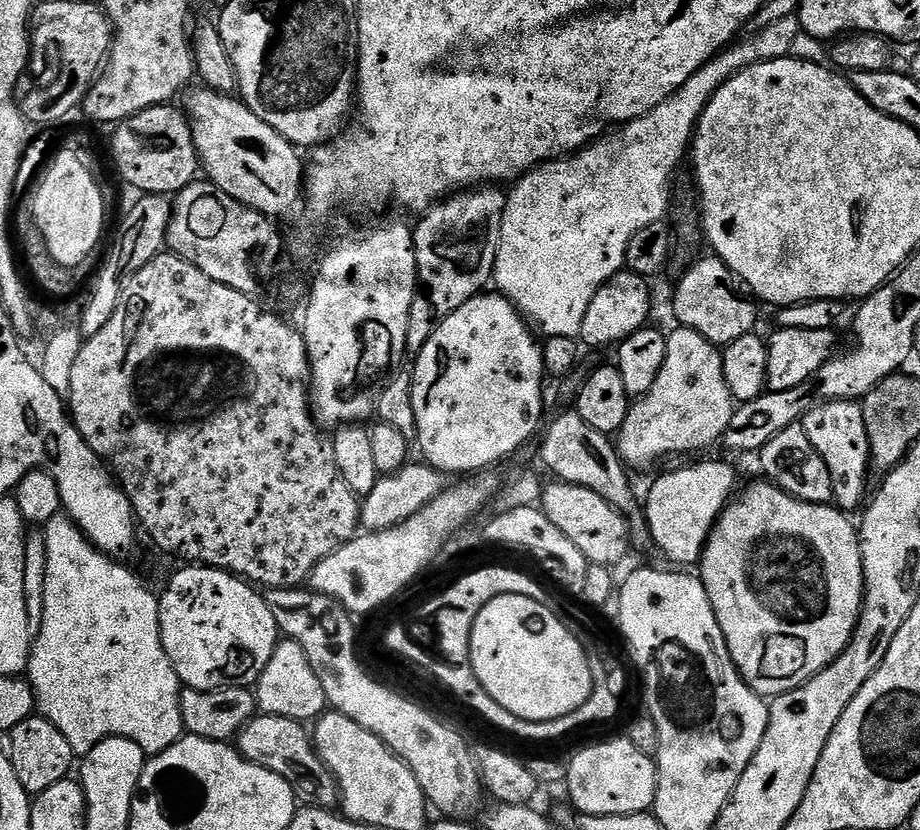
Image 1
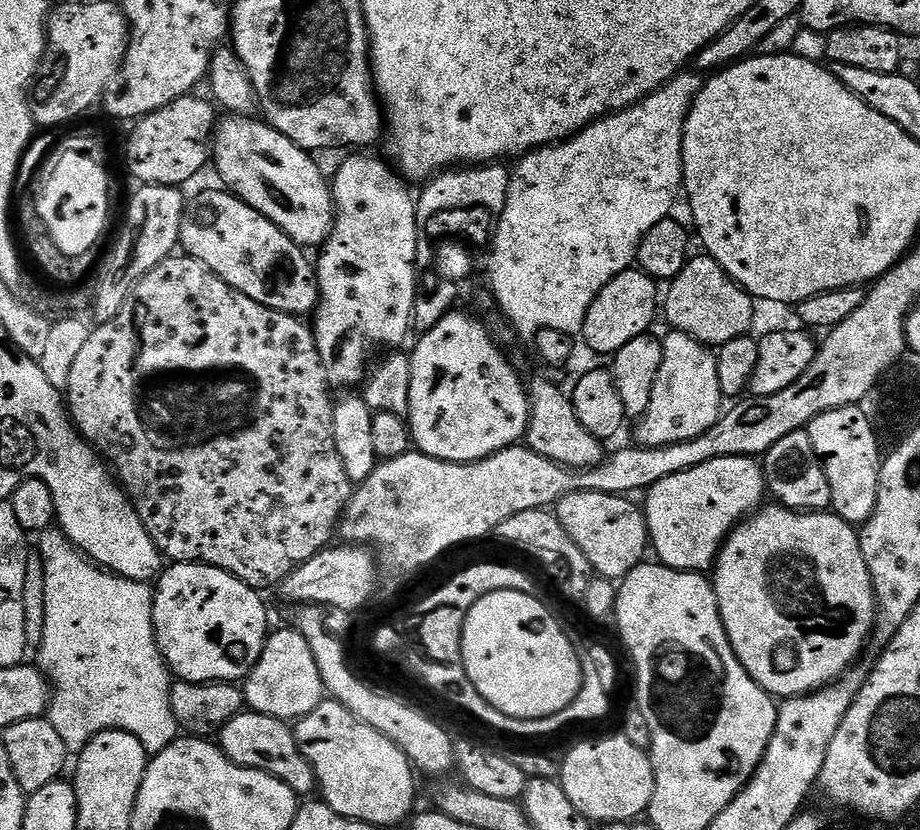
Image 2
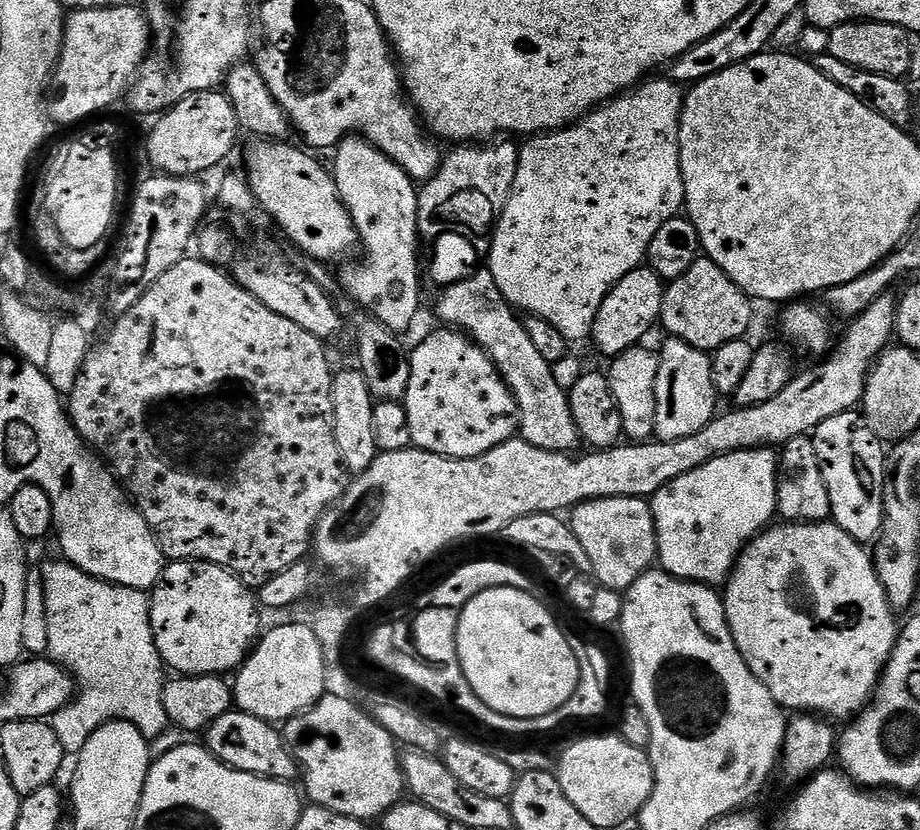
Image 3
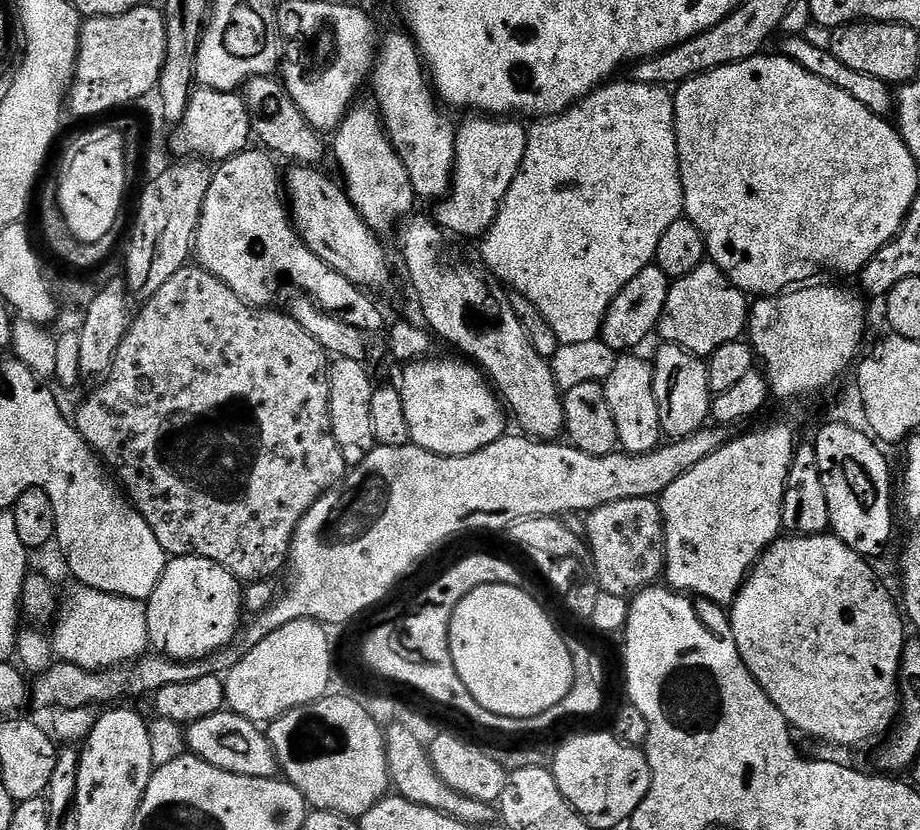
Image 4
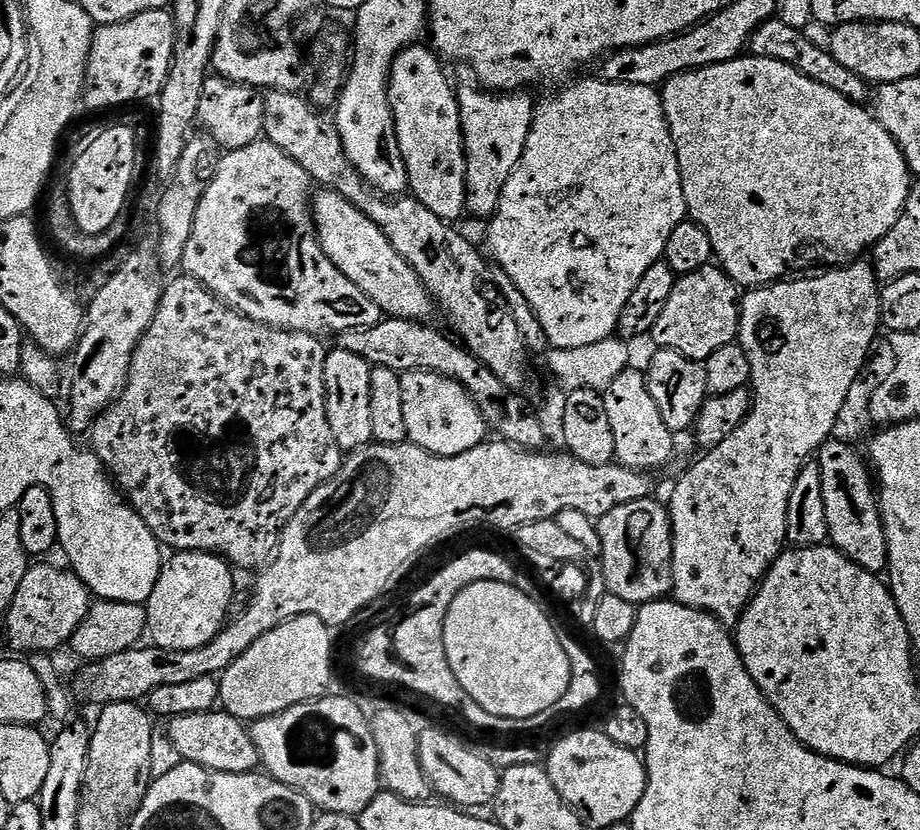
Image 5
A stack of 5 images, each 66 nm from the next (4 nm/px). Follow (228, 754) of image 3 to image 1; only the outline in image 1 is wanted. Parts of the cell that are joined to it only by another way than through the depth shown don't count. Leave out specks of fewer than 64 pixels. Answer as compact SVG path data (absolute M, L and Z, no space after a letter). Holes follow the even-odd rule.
M257 714L240 732L238 751L247 760L253 760L258 766L268 768L274 774L286 778L301 805L319 805L329 810L337 807L336 779L332 776L332 771L324 765L320 753L313 748L309 729L301 721Z

